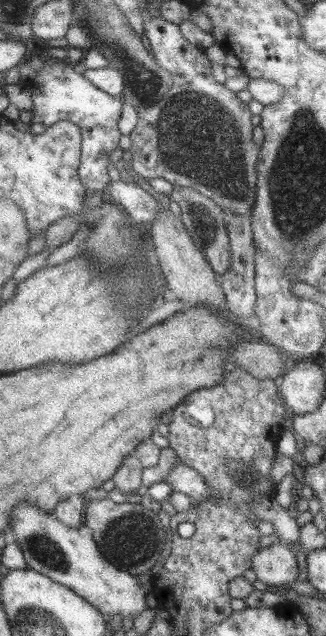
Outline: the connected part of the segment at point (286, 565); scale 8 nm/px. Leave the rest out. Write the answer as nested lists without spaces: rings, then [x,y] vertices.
[[[281,541],[261,548],[251,556],[251,567],[256,580],[267,586],[285,586],[295,581],[299,565],[295,554]]]

